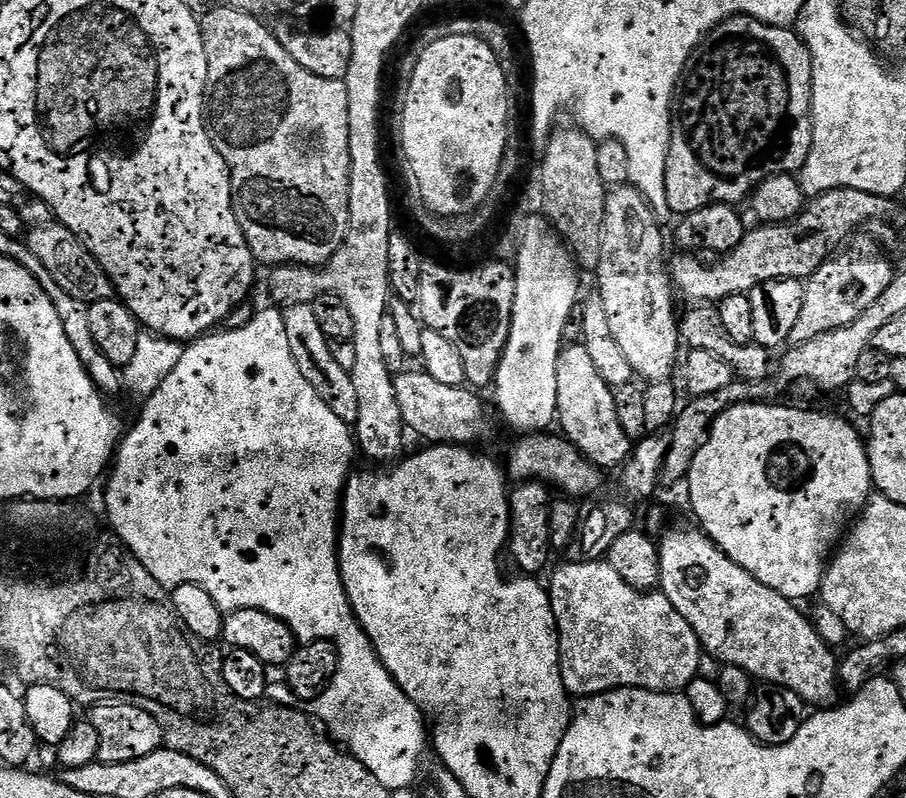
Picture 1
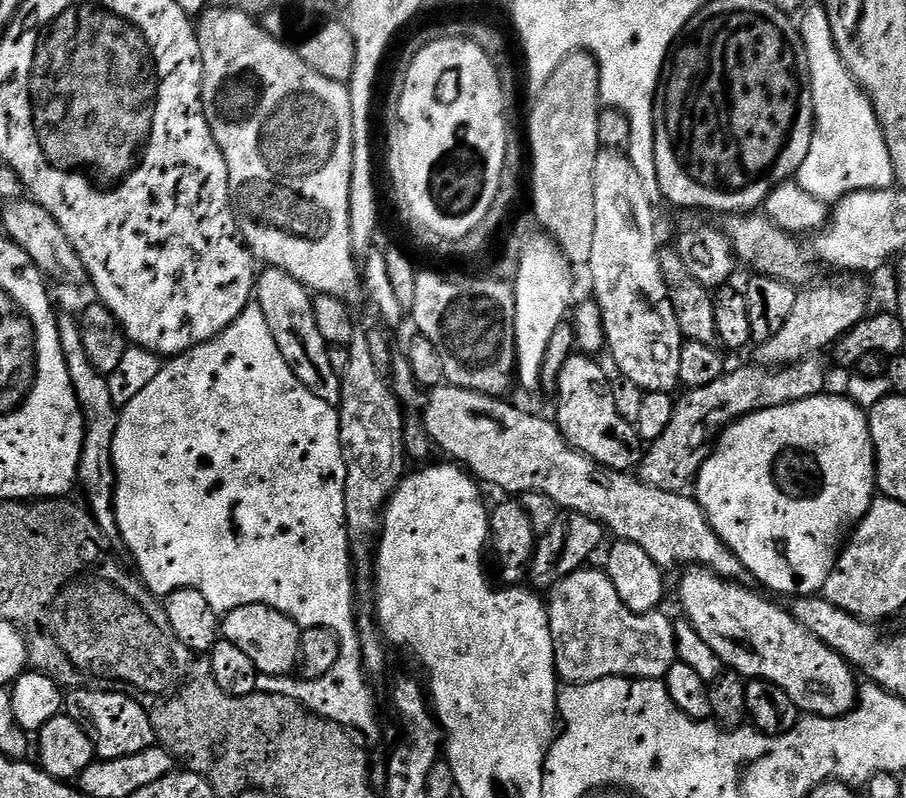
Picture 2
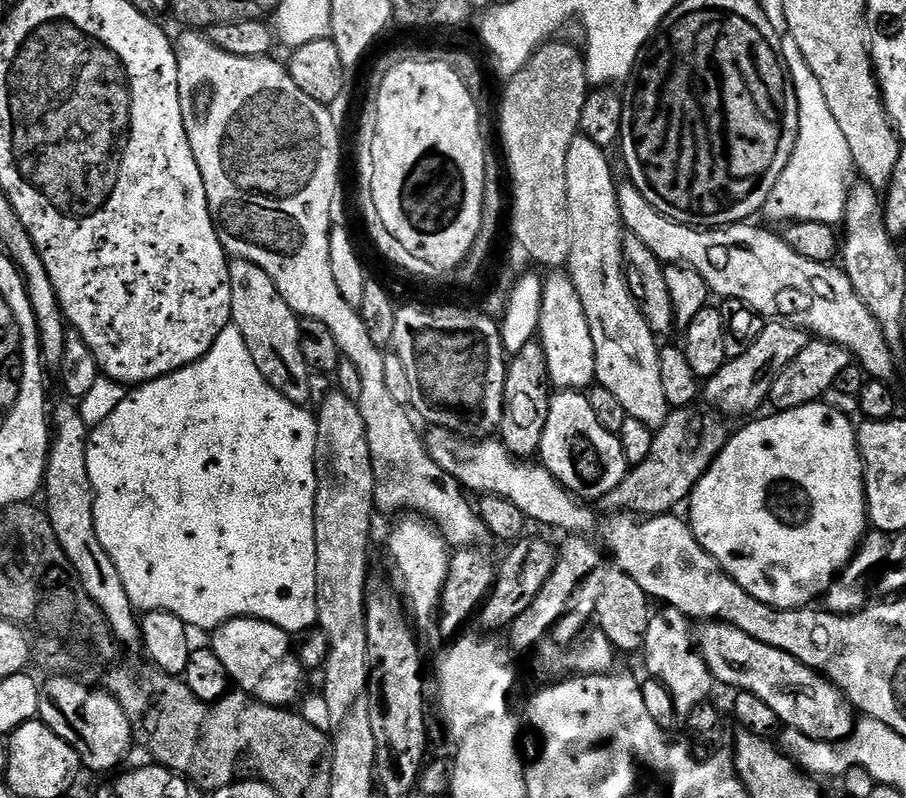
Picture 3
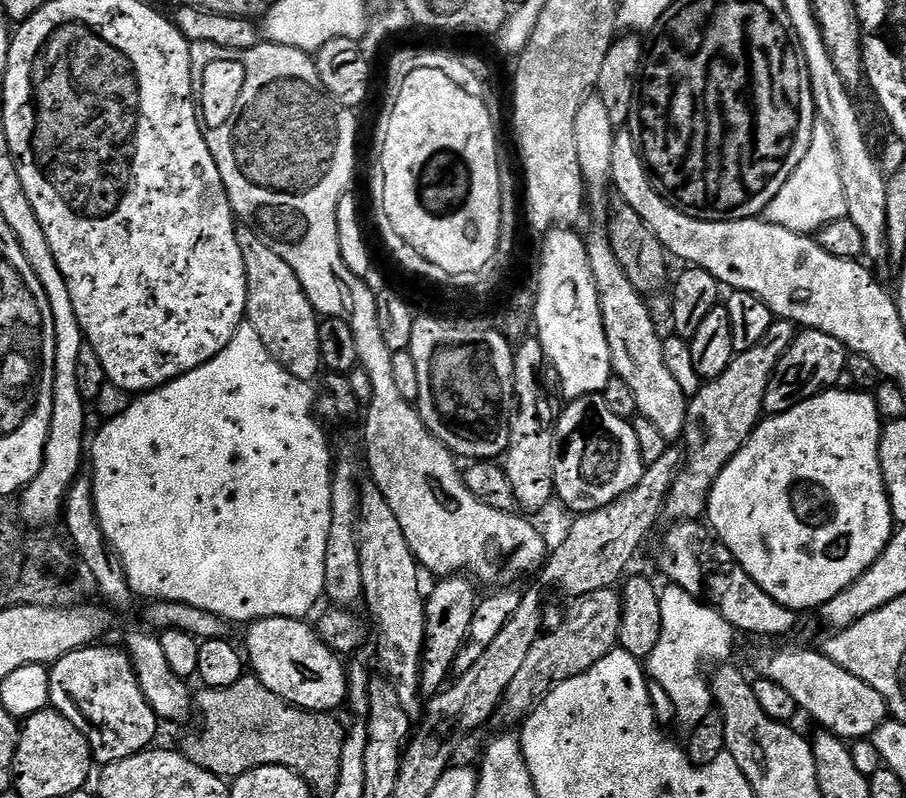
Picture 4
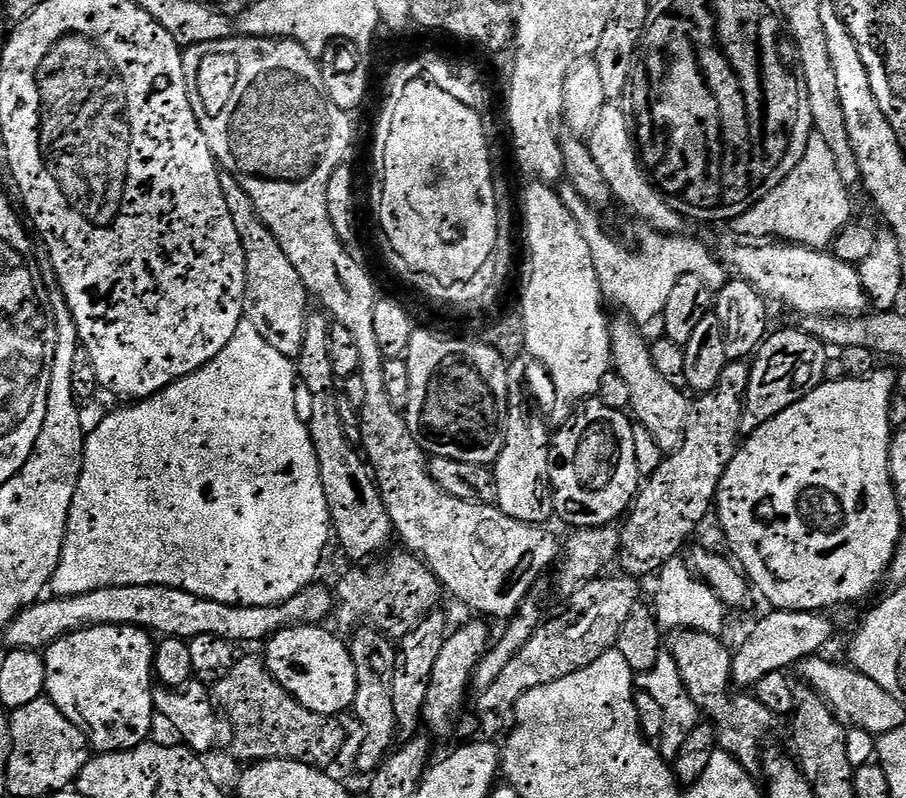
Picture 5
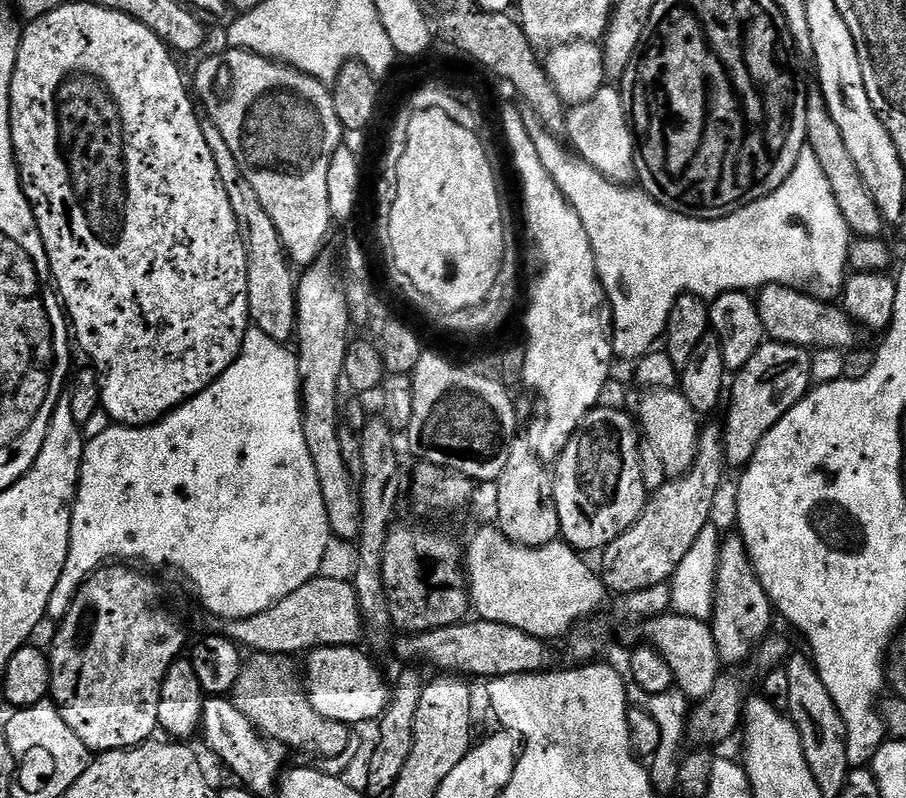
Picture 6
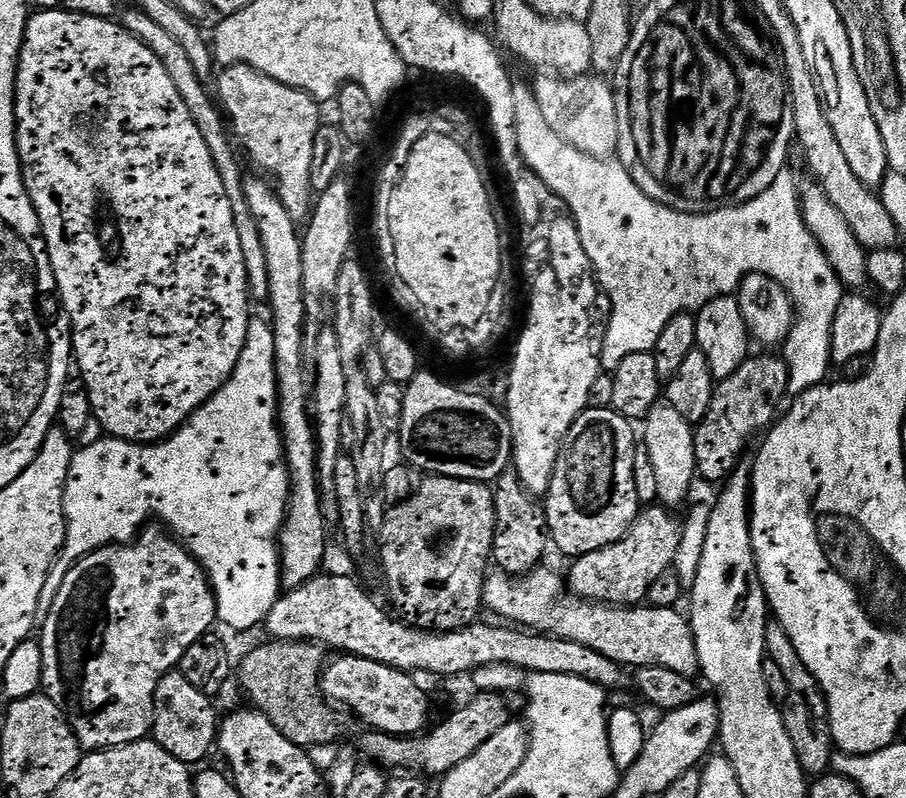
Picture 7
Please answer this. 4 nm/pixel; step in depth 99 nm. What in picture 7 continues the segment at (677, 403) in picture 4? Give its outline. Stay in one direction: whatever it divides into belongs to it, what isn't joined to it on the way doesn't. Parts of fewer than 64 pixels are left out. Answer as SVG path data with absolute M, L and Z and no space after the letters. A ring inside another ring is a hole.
M657 402L642 421L642 447L650 450L650 462L658 485L658 501L669 510L679 509L679 504L692 492L692 483L697 483L696 455L694 454L694 425L686 422L674 406Z

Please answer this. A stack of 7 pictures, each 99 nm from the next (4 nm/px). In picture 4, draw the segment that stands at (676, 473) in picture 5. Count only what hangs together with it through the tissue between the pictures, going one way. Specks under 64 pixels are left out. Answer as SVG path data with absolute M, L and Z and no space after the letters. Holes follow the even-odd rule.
M773 319L770 330L762 334L762 342L750 346L750 350L735 353L730 366L726 366L718 378L701 383L700 392L689 399L688 421L683 435L683 439L688 440L688 456L686 452L686 459L677 471L662 509L670 521L695 521L705 515L712 483L760 423L768 379L775 372L784 351L796 339L797 331L797 325L792 322Z

